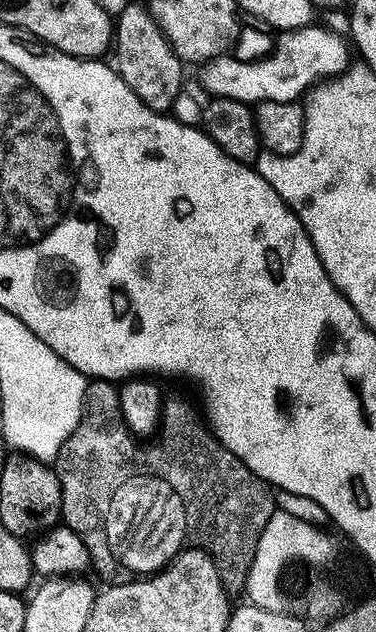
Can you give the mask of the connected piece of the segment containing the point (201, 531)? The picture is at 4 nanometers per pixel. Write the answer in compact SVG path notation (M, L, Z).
M93 380L88 390L86 390L85 416L79 422L75 434L71 434L71 438L61 448L60 454L55 461L55 473L62 484L62 519L66 527L69 527L75 534L78 534L81 541L87 546L91 556L92 567L95 570L99 569L99 574L105 580L104 583L106 585L113 586L120 581L121 577L119 576L121 572L119 568L135 572L141 569L144 564L161 564L160 566L167 566L186 550L204 549L204 551L213 557L217 568L220 569L220 580L223 582L226 592L231 596L236 596L236 594L239 596L244 593L247 574L251 570L258 548L261 547L263 534L267 530L267 526L271 522L273 515L279 511L277 497L274 489L265 480L260 480L243 461L235 458L235 454L231 454L231 450L227 450L217 441L216 436L202 423L199 416L198 420L196 414L187 405L170 399L165 405L161 431L157 433L152 442L146 443L149 444L146 448L140 448L137 445L140 443L138 443L133 433L125 425L123 410L121 409L121 393L118 385L108 380Z

